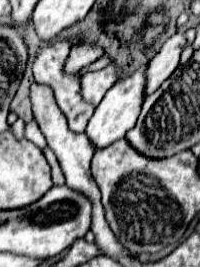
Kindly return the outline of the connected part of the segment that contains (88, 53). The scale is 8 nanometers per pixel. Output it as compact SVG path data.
M98 45L73 46L66 61L64 71L72 73L89 65L103 55L103 50Z

